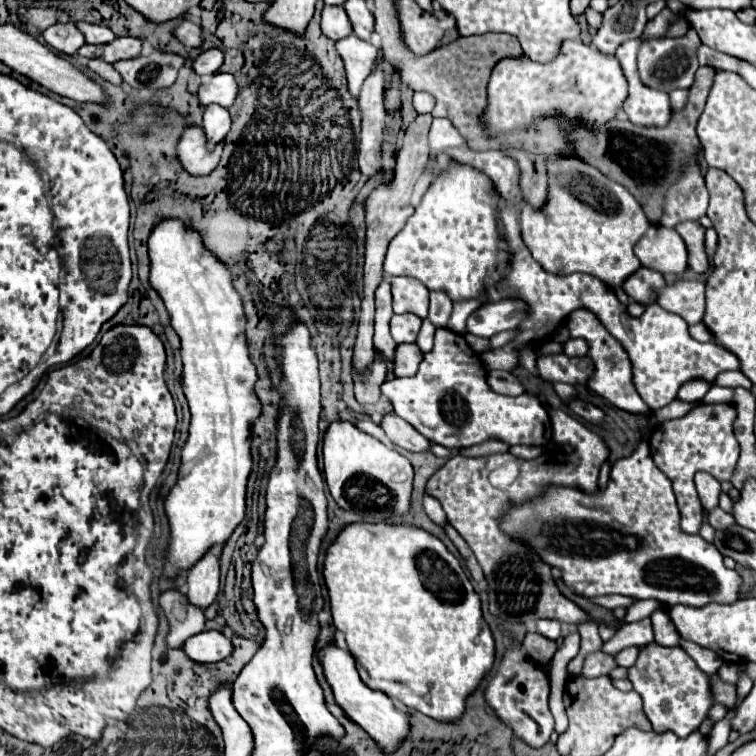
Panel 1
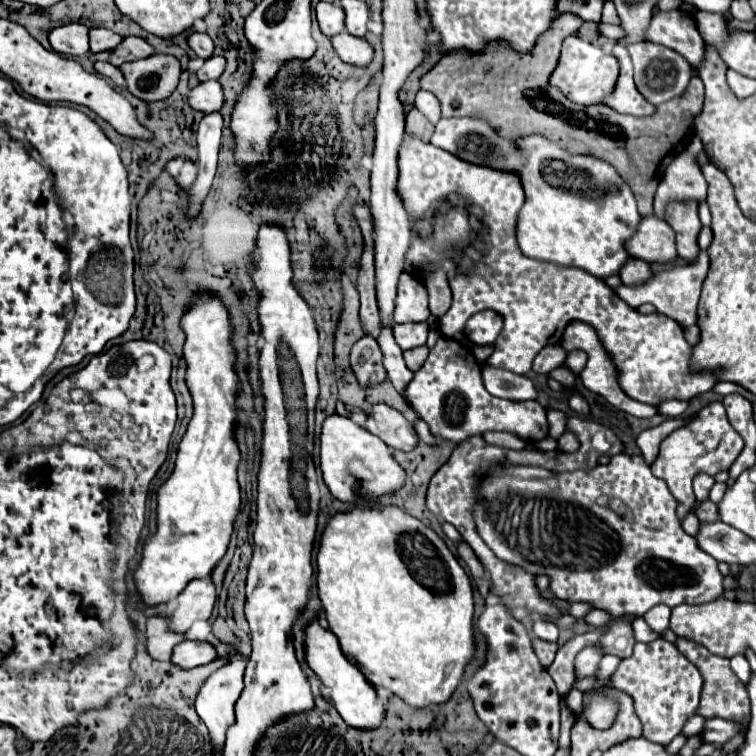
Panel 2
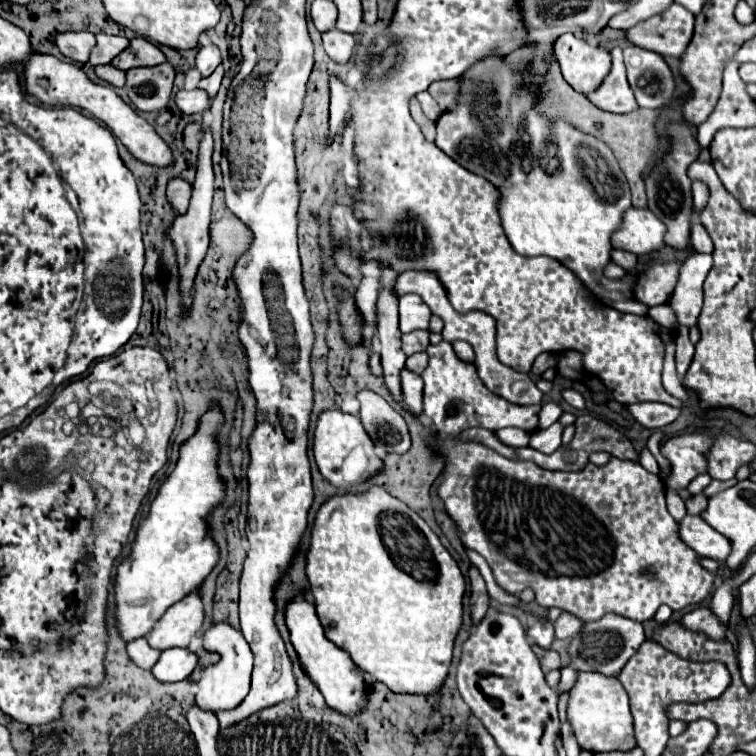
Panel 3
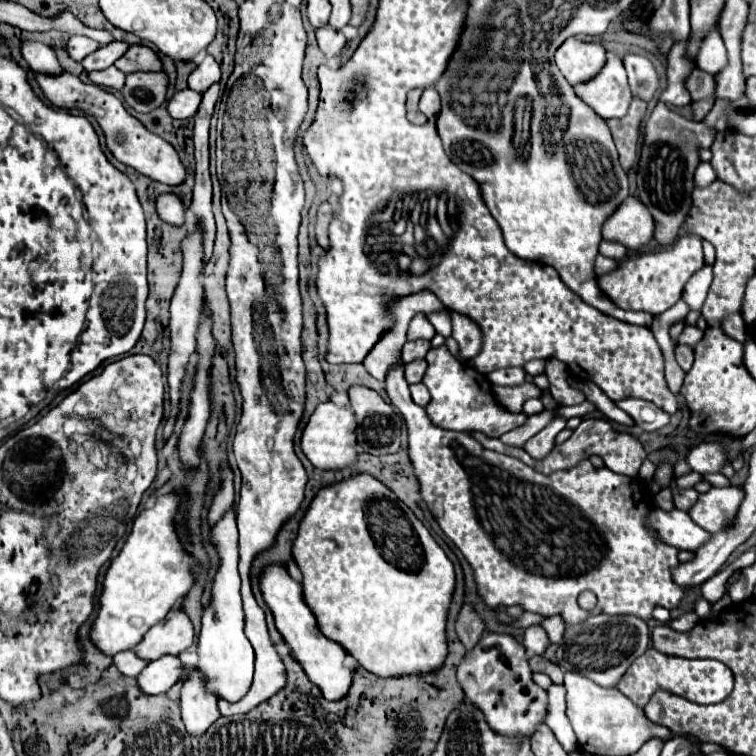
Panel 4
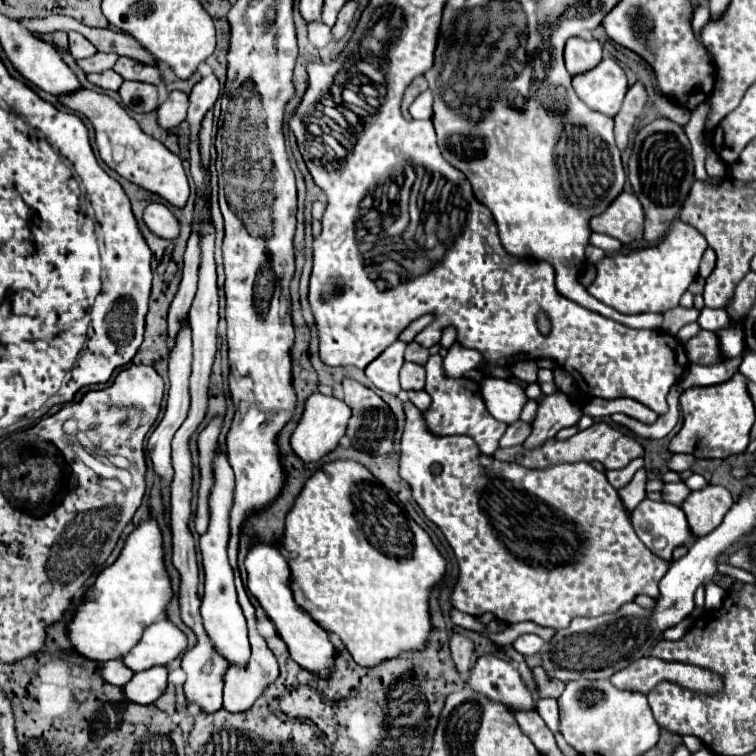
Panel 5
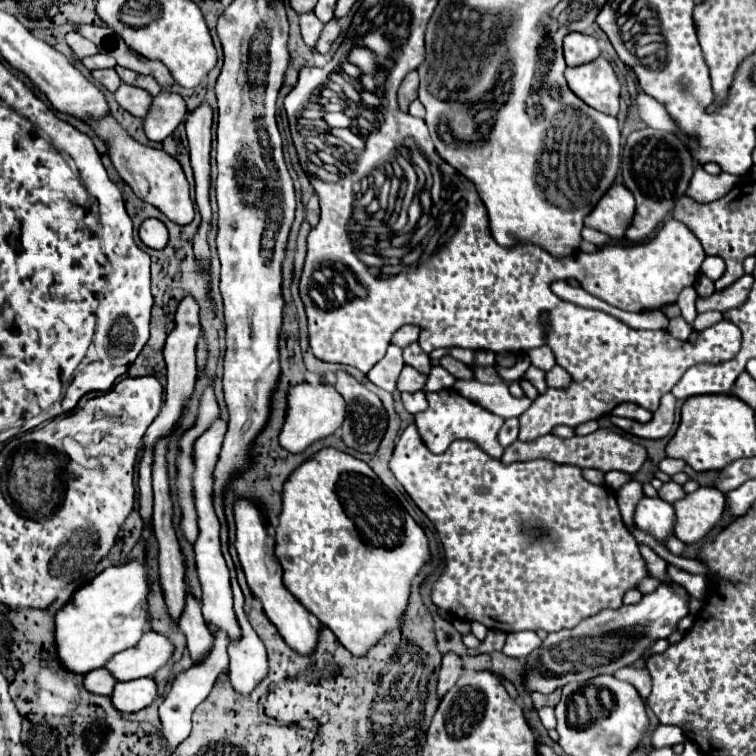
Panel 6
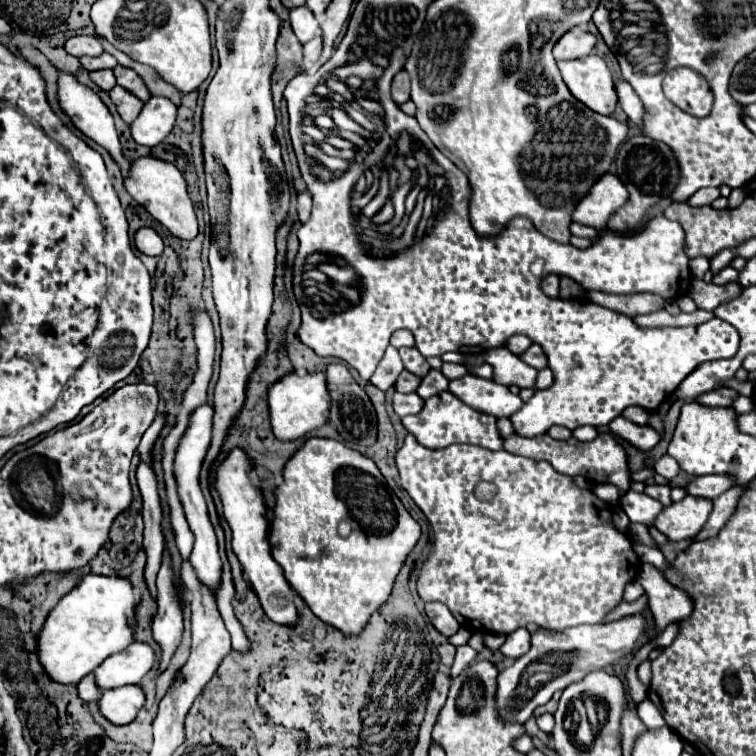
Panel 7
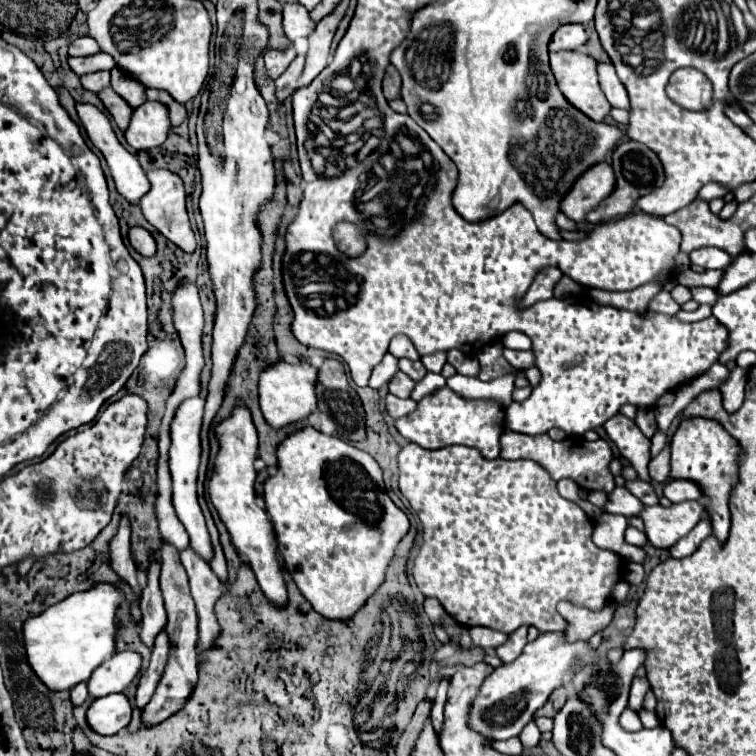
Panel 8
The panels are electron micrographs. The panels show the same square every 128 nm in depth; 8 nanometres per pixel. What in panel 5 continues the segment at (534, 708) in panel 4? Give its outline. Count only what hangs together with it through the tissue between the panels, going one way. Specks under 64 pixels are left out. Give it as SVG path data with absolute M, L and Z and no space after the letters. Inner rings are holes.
M482 654L470 674L468 686L474 692L504 704L512 712L534 710L534 698L522 682L518 670L494 654Z

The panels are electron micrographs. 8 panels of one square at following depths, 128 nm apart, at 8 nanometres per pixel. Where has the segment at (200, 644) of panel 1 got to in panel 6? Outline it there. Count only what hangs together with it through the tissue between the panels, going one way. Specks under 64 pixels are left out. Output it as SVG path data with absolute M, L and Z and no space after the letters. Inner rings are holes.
M140 678L130 682L118 682L112 692L112 704L124 714L138 712L152 704L158 696L158 684L154 678Z

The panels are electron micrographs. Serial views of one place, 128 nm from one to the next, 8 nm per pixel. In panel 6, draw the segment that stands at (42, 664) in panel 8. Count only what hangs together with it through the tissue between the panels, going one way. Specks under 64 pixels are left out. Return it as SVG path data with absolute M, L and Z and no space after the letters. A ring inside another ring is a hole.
M138 560L110 566L104 572L100 572L90 584L82 586L72 596L72 600L56 614L56 646L58 646L58 656L64 664L64 668L78 672L78 674L86 674L90 670L102 668L114 654L136 646L140 636L144 634L144 628L146 630L150 628L148 596L150 596L148 566L146 566L146 562L138 562Z

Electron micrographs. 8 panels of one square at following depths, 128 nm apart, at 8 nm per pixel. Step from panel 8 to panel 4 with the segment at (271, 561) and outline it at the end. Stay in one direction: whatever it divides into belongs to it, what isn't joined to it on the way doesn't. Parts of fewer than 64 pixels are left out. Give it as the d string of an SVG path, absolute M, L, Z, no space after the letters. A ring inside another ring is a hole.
M268 566L262 572L260 578L260 588L264 594L266 604L270 606L274 620L276 620L276 628L280 630L280 634L284 636L286 644L292 648L292 652L296 654L298 664L302 666L302 670L306 672L306 676L310 678L312 684L316 684L324 698L330 702L342 700L350 686L352 686L352 674L358 668L358 662L334 640L328 640L316 626L316 618L312 614L312 610L308 608L308 604L304 604L304 592L302 592L302 584L296 582L286 568L282 566Z

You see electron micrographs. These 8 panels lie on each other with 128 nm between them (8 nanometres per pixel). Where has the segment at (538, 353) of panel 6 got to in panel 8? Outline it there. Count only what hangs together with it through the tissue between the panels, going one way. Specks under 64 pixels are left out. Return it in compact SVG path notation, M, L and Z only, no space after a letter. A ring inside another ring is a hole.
M504 350L504 356L508 358L508 362L514 366L514 368L522 368L522 370L526 370L526 368L530 368L530 366L534 366L534 354L530 354L530 352L518 352L518 350Z

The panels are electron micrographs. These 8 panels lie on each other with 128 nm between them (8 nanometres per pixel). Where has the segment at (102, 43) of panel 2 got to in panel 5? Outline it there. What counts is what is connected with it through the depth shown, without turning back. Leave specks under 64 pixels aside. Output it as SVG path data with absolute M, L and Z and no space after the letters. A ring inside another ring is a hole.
M96 52L94 56L90 58L84 58L84 60L78 60L78 66L90 74L90 72L104 72L104 70L110 70L114 64L116 64L118 56L114 52L106 54L106 52Z

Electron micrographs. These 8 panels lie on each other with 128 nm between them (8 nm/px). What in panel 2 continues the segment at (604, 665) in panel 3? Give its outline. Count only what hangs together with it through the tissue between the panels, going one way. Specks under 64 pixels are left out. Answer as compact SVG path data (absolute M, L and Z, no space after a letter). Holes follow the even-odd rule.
M610 620L608 632L598 640L598 644L604 648L604 654L616 654L622 658L628 658L634 650L634 638L632 638L632 626L630 622Z

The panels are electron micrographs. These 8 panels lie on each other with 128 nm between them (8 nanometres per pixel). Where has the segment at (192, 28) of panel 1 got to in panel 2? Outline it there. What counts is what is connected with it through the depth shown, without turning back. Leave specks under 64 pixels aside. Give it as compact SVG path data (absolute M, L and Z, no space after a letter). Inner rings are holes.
M192 32L188 36L188 46L200 58L210 58L212 56L212 50L214 50L214 42L210 40L210 36L206 32Z

